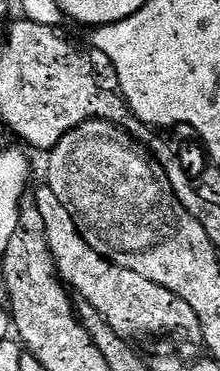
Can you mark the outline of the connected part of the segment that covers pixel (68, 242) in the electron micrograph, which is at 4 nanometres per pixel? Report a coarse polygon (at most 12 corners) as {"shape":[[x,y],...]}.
{"shape":[[46,184],[33,195],[59,277],[128,340],[202,339],[169,288],[112,266]]}

